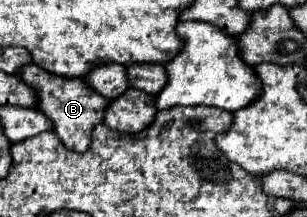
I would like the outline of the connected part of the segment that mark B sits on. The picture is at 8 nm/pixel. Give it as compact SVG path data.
M27 64L21 68L21 80L37 94L37 110L43 112L55 126L55 134L61 138L61 142L75 152L85 152L91 142L91 130L99 122L103 122L103 110L107 108L109 100L101 98L93 88L87 86L83 78L63 78L49 74L47 82L47 72L35 64Z

